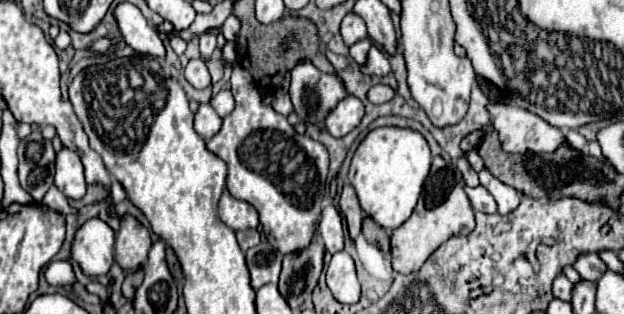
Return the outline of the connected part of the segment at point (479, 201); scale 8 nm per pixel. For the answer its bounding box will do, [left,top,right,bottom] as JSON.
[465,186,497,214]

